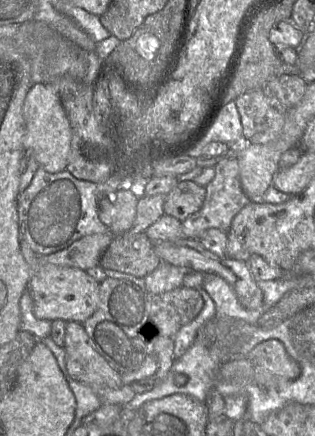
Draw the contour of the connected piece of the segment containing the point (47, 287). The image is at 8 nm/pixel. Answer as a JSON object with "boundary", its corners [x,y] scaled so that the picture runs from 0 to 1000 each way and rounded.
{"boundary":[[[63,553],[67,580],[102,615],[86,665],[105,688],[105,718],[117,732],[206,739],[235,736],[263,743],[295,722],[314,697],[314,651],[273,622],[235,612],[197,612],[168,606],[127,608],[127,587],[86,553]]]}

